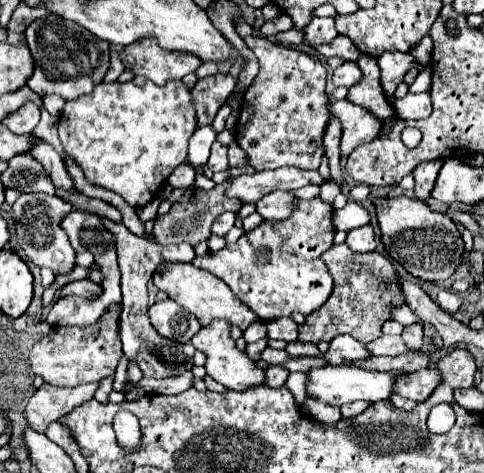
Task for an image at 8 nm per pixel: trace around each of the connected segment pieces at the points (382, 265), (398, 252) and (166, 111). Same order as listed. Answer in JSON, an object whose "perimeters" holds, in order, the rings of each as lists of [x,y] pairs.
{"perimeters":[[[[346,244],[330,248],[328,252],[324,252],[322,258],[328,266],[328,272],[332,274],[334,290],[320,310],[306,316],[306,324],[298,330],[298,340],[318,344],[330,342],[338,334],[352,334],[352,338],[360,342],[370,342],[378,338],[382,324],[390,320],[390,308],[402,304],[398,290],[400,276],[394,264],[390,264],[388,258],[378,252],[356,254]]],[[[408,196],[374,198],[374,206],[386,252],[412,276],[426,282],[440,282],[450,278],[452,272],[460,266],[464,242],[448,214],[430,210],[426,202]]],[[[136,76],[134,80],[124,84],[98,84],[92,94],[66,102],[58,122],[60,142],[66,154],[70,154],[78,162],[86,180],[94,186],[102,186],[120,194],[136,210],[160,192],[160,188],[166,184],[168,176],[174,172],[176,166],[186,162],[188,138],[194,130],[196,114],[190,106],[190,90],[180,80],[170,80],[164,86],[156,86],[154,82],[142,76]]]]}

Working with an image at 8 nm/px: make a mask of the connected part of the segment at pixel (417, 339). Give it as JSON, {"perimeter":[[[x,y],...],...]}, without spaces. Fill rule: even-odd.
{"perimeter":[[[410,324],[410,326],[404,326],[404,332],[402,332],[402,338],[406,340],[406,344],[408,346],[412,346],[412,348],[422,348],[422,344],[424,344],[424,332],[422,332],[422,324]]]}

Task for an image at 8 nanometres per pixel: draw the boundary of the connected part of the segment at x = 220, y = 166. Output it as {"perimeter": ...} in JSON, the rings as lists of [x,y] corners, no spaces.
{"perimeter":[[[218,140],[212,144],[212,154],[210,154],[210,160],[208,160],[208,168],[212,172],[220,172],[220,170],[226,170],[226,146],[220,144]]]}

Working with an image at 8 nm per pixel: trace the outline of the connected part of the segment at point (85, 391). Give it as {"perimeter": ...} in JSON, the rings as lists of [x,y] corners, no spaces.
{"perimeter":[[[44,384],[42,388],[38,388],[32,394],[32,398],[24,410],[24,418],[26,418],[28,426],[38,432],[44,432],[50,422],[56,422],[60,416],[72,412],[72,408],[90,400],[94,396],[96,386],[98,384],[82,384],[76,388],[58,388],[52,384]]]}

